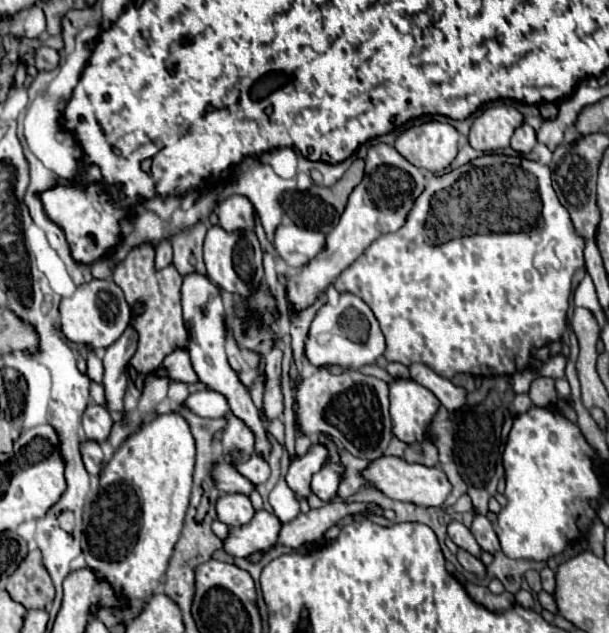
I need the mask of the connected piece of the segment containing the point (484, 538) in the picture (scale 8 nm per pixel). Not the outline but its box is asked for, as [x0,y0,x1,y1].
[470,516,500,552]

